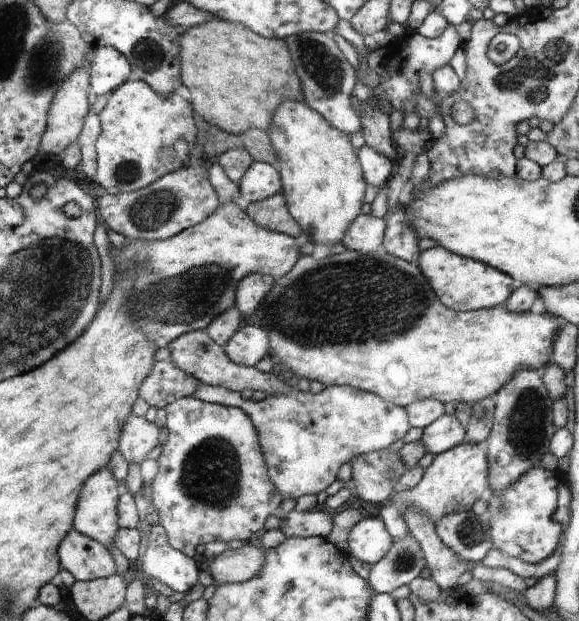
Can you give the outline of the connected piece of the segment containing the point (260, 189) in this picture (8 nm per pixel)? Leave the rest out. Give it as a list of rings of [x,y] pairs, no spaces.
[[[253,161],[239,182],[241,196],[250,204],[283,194],[281,173],[275,165]]]

